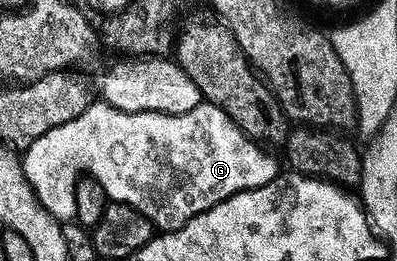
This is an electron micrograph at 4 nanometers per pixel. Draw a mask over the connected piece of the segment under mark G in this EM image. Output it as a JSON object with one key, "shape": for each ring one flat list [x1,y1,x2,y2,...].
{"shape":[[92,104,83,114,76,116,76,120,72,120,60,128,52,128,52,132,48,132,48,136,40,136,40,140,33,142,25,151,26,158,24,154,22,170,26,174,27,184,32,187,34,195,38,197,39,204,60,224,75,221,76,188,83,175,88,172,89,177,98,182,100,188,104,188,106,197,110,202,119,202,128,208,132,208,137,214,143,214,159,231,169,232,184,228,184,224,188,224,196,216,216,208,216,204,220,204,232,196,243,194,246,190,255,190,261,186,267,186,272,181,272,174,266,171,266,156,261,150,263,149,259,146,259,143,253,142,247,134,243,133,219,106,204,104,184,116,168,116,167,114,129,114,128,112,120,112,105,104]]}

